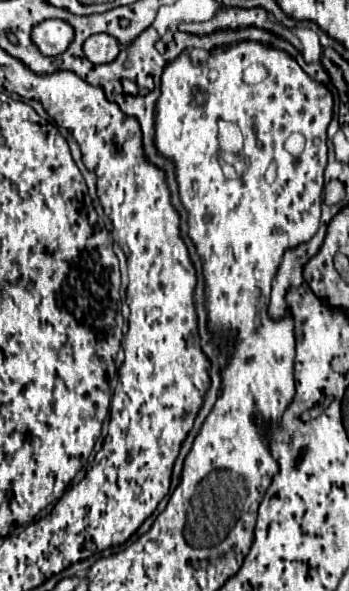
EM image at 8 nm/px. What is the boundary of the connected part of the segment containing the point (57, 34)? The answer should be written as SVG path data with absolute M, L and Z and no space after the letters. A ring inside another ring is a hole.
M48 19L32 29L32 43L42 55L54 57L68 49L74 39L74 29L60 19Z

